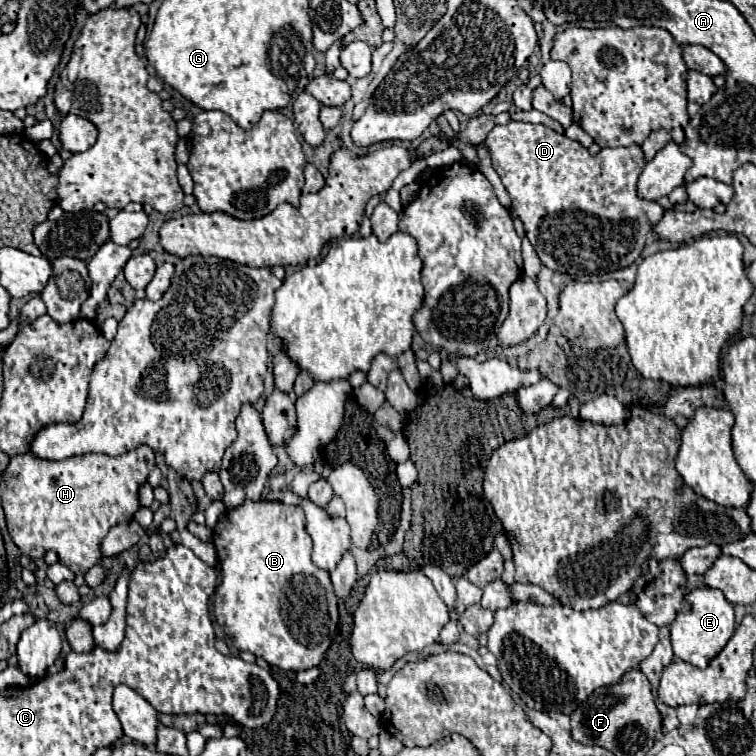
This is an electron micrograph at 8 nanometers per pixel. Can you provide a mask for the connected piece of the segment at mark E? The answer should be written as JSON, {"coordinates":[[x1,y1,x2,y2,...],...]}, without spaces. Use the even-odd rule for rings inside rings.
{"coordinates":[[710,587,694,589,688,593,686,599,692,605,692,609,688,613,678,613,676,621,670,625,674,655,686,663,692,663,692,665,704,669,724,649,724,645,736,631,734,607,732,607,732,603,726,601,722,591,710,589]]}

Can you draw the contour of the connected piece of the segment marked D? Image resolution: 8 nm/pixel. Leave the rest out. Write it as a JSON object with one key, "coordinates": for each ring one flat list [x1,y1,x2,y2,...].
{"coordinates":[[522,121,496,125,482,145,512,199,516,215,524,223,528,241,536,249,542,265,556,273,604,275,632,265,644,249,648,231,664,215,664,209,658,203,640,199,636,193,638,177,646,167,644,153,638,145,602,149,598,155,590,155,578,141,560,135,546,125]]}

